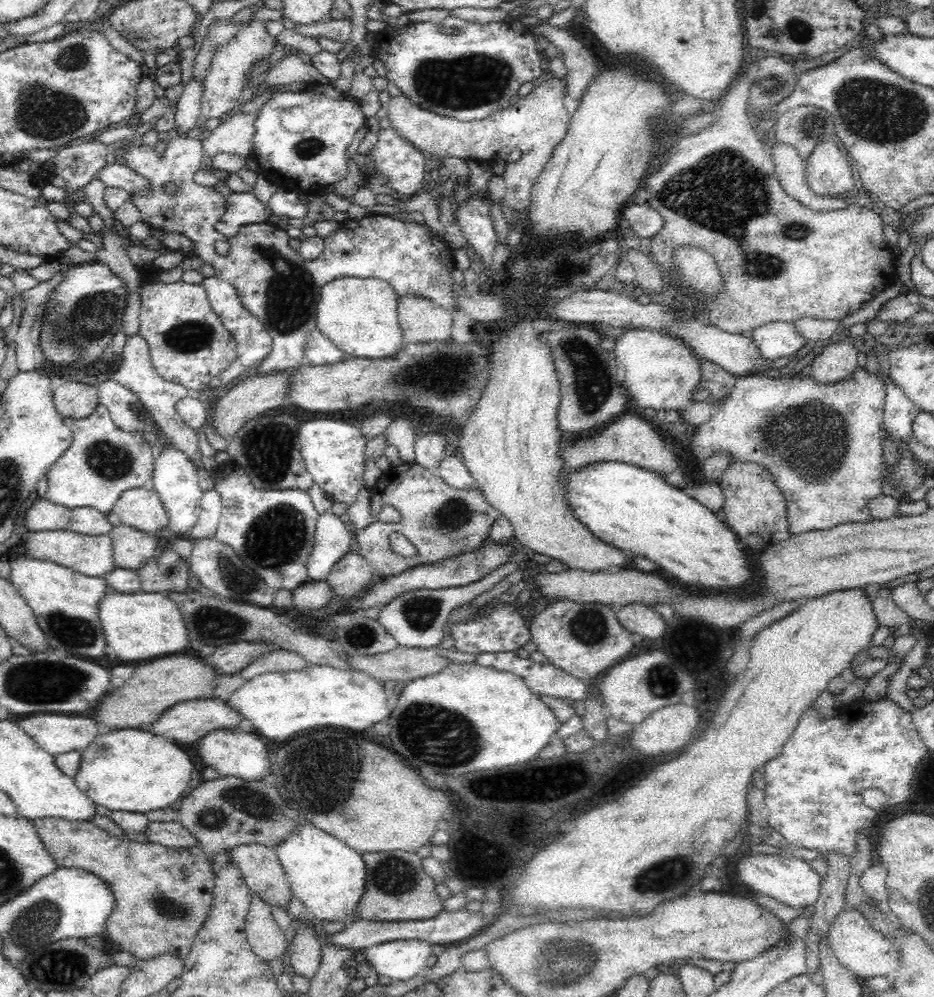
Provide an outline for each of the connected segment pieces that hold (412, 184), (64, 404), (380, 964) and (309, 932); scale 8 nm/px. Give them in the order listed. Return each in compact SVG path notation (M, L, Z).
M381 130L378 143L368 154L373 159L377 173L369 175L362 172L367 181L376 175L382 175L386 181L390 181L393 191L412 195L420 187L425 174L425 159L418 149L395 130Z
M66 378L64 382L53 391L56 410L65 419L88 418L96 412L99 405L97 384L72 382Z
M423 940L383 942L363 949L369 967L384 981L408 980L426 967L432 945Z
M302 927L297 935L290 935L284 958L288 970L312 980L319 969L321 948L321 934L318 929Z

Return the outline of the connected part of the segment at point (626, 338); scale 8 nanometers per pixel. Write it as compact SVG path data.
M632 327L626 329L626 332L612 343L625 392L636 406L652 410L677 410L679 418L694 430L710 420L716 411L713 404L703 404L694 398L694 394L699 390L703 362L684 343L684 339L670 335L668 331Z

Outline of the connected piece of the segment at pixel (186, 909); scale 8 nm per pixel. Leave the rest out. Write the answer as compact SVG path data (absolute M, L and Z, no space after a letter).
M42 817L29 819L44 850L58 867L80 868L95 874L108 886L114 906L105 918L102 938L106 945L115 944L119 951L128 952L140 960L152 960L162 954L171 954L182 963L188 958L196 934L214 904L214 887L217 873L202 848L197 844L189 847L166 848L150 841L138 842L111 835L91 821L71 821L64 818Z

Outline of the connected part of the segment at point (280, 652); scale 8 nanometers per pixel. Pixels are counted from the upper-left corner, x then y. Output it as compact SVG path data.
M277 648L264 656L256 658L250 666L243 668L240 674L247 681L268 671L302 671L308 667L307 660L298 653Z

